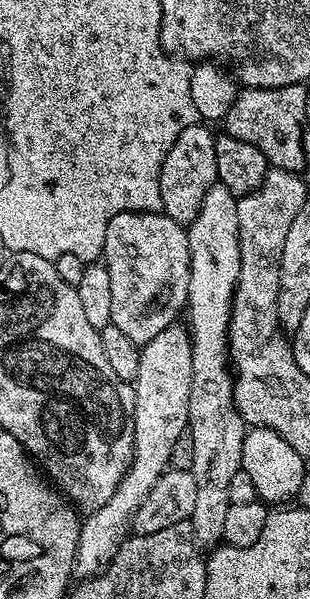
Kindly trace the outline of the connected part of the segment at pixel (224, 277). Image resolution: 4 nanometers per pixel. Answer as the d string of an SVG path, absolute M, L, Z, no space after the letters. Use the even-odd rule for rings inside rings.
M216 185L205 192L205 200L197 216L187 227L189 240L189 296L185 318L191 321L191 351L193 352L193 388L189 392L189 420L187 425L193 436L193 464L190 471L197 480L197 504L189 519L195 541L200 547L211 548L223 542L225 512L231 507L229 484L241 469L241 448L245 423L235 407L235 380L229 365L229 343L227 329L231 323L231 301L237 288L241 272L241 248L239 247L239 225L237 224L237 196L229 188Z

